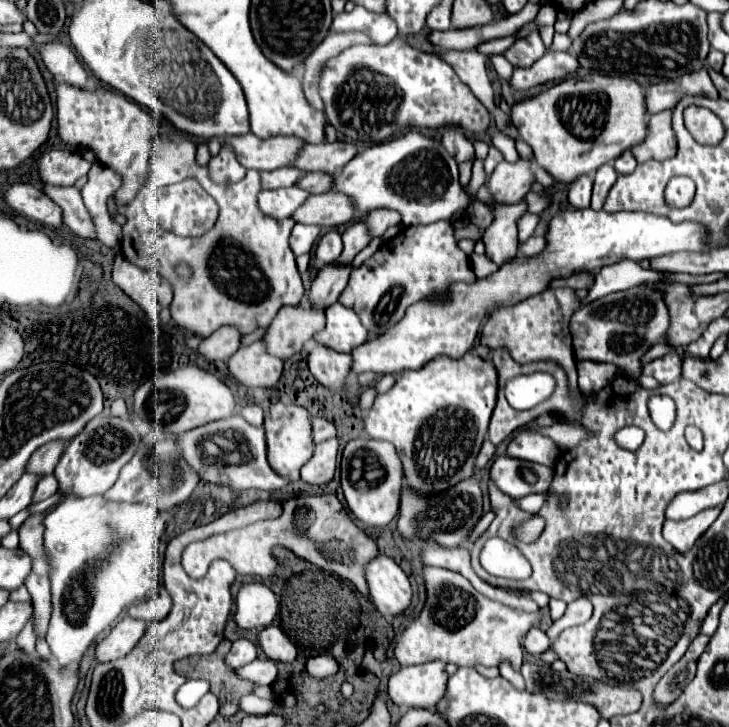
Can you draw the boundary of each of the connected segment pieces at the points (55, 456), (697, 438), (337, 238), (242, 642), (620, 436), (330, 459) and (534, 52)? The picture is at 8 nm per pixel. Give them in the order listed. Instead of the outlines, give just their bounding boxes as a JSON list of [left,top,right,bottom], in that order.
[[27,440,67,476],[685,426,703,450],[315,229,343,264],[225,638,257,668],[615,426,645,452],[301,438,337,484],[505,30,547,68]]

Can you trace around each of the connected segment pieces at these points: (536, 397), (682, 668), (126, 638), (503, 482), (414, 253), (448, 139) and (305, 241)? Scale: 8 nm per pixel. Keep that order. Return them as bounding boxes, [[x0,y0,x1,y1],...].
[[505,374,555,410],[653,636,709,706],[95,616,145,662],[491,456,553,500],[339,220,475,334],[441,128,475,164],[291,224,321,256]]

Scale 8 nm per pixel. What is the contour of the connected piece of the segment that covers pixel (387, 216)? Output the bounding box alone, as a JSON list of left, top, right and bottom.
[365,210,401,238]

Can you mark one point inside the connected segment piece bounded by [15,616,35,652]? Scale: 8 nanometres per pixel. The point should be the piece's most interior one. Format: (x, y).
(26, 639)

